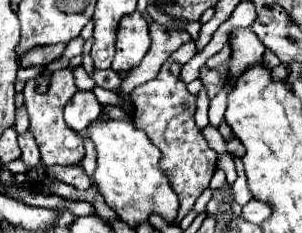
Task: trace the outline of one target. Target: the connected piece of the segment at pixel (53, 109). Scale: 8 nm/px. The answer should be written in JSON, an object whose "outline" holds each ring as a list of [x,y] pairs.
{"outline":[[[71,69],[53,71],[45,93],[37,93],[37,81],[27,81],[27,85],[23,89],[25,107],[27,107],[29,119],[31,119],[29,131],[37,139],[37,147],[41,153],[41,165],[45,165],[45,167],[49,167],[49,165],[79,165],[81,159],[85,157],[83,135],[69,129],[63,119],[63,107],[75,93],[77,93],[77,87],[75,87],[75,79],[73,79]]]}

